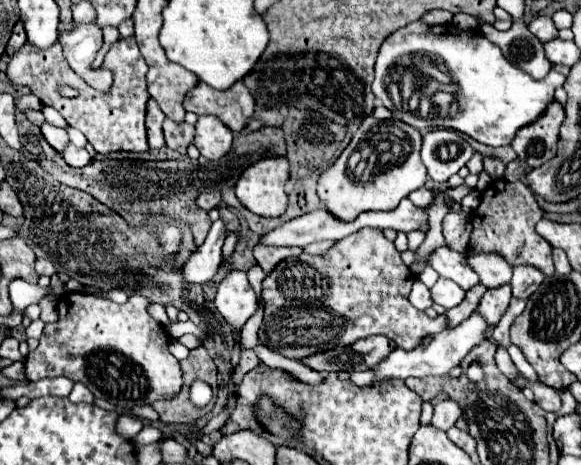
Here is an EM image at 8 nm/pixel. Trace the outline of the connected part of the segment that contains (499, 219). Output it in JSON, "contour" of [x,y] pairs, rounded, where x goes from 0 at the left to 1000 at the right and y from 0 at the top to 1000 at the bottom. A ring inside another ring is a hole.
{"contour":[[[854,385],[840,398],[830,415],[830,437],[819,454],[812,454],[812,505],[809,505],[809,544],[843,544],[857,540],[871,553],[871,561],[885,570],[923,570],[940,591],[954,587],[950,570],[950,527],[936,518],[923,497],[919,484],[933,471],[933,449],[926,445],[916,411],[898,389],[871,389]]]}

